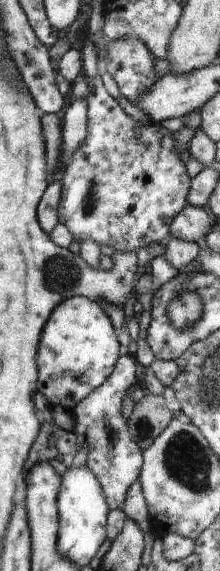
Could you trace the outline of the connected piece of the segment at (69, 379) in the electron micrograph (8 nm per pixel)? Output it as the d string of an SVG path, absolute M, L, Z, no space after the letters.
M77 295L60 302L48 318L42 330L38 356L38 392L42 393L50 407L61 406L68 412L82 401L92 390L101 386L114 371L116 365L116 338L108 316L102 312L96 301Z

